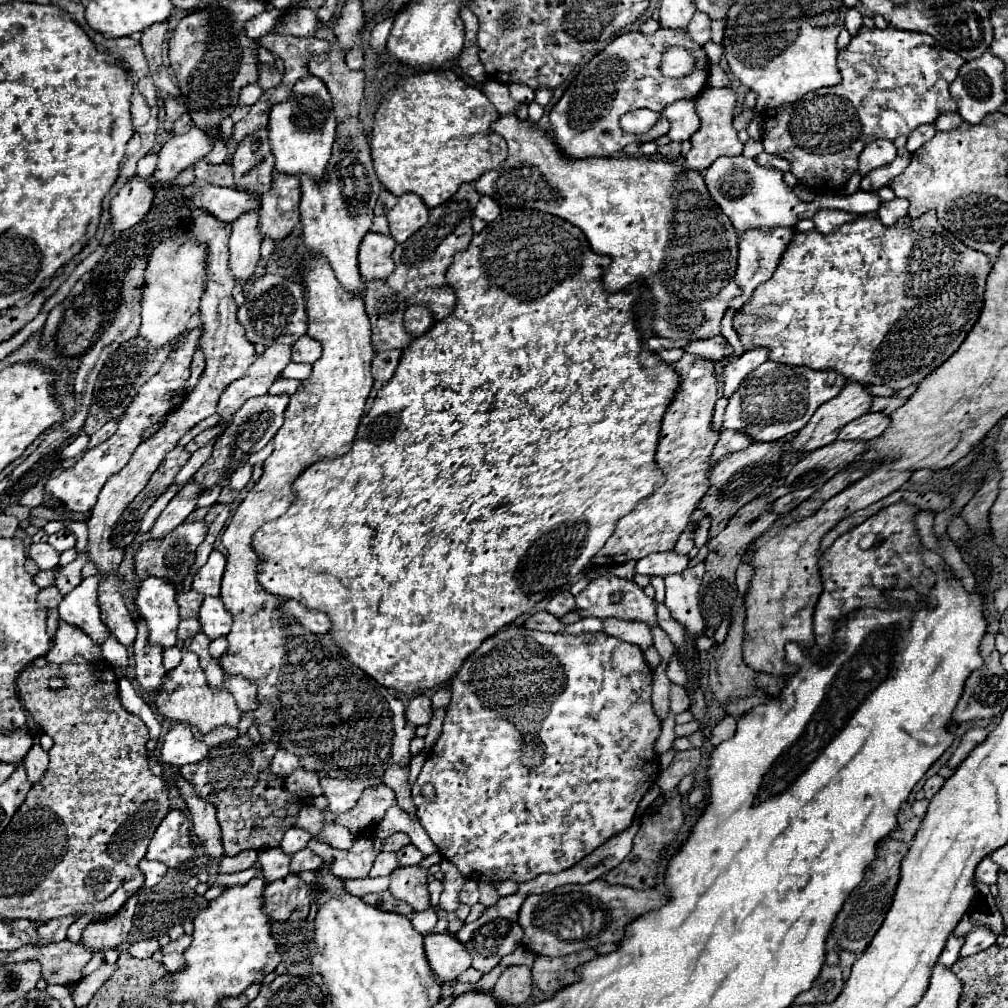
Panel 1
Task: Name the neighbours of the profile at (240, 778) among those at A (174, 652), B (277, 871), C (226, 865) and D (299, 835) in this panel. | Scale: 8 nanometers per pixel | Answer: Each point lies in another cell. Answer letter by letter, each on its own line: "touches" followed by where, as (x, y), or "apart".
A: apart
B: touches (268, 848)
C: touches (240, 852)
D: touches (283, 834)

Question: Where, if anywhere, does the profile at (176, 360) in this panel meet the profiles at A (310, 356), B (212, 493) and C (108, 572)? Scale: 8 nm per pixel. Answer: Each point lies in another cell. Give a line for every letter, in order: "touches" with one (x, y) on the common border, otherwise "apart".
A: apart
B: apart
C: touches (115, 473)

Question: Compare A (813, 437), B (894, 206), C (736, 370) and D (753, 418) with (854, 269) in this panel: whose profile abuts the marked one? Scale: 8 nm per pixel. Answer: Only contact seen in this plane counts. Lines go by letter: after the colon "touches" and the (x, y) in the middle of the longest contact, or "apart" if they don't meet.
A: touches (858, 381)
B: touches (888, 224)
C: touches (762, 347)
D: touches (810, 368)

